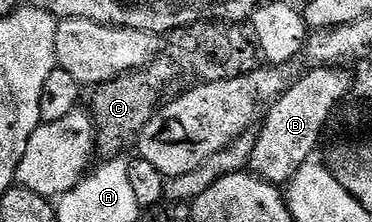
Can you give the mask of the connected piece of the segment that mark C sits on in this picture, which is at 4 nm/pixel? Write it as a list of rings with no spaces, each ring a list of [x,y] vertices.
[[[207,22],[204,24],[193,24],[190,28],[177,28],[174,32],[165,37],[162,51],[155,56],[151,64],[146,64],[142,68],[137,68],[135,72],[125,72],[119,76],[114,76],[108,82],[93,85],[90,96],[88,111],[94,117],[94,135],[96,137],[96,152],[103,161],[117,160],[125,157],[125,152],[133,153],[138,147],[138,139],[148,126],[148,122],[153,118],[163,103],[166,91],[173,84],[185,85],[187,82],[220,82],[221,80],[231,80],[240,78],[254,71],[260,60],[260,52],[255,41],[249,35],[241,32],[241,27],[230,22]]]

